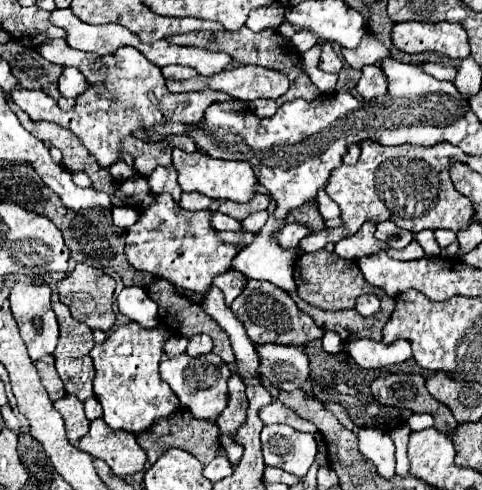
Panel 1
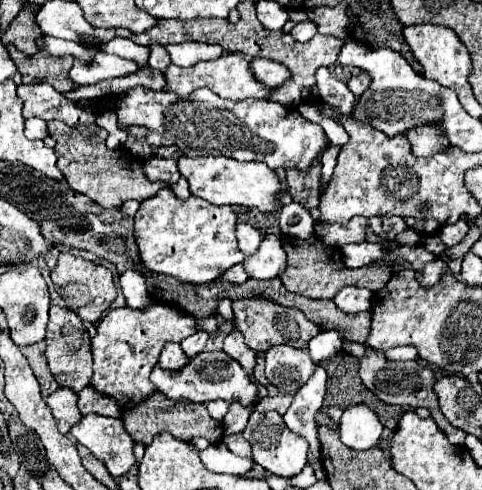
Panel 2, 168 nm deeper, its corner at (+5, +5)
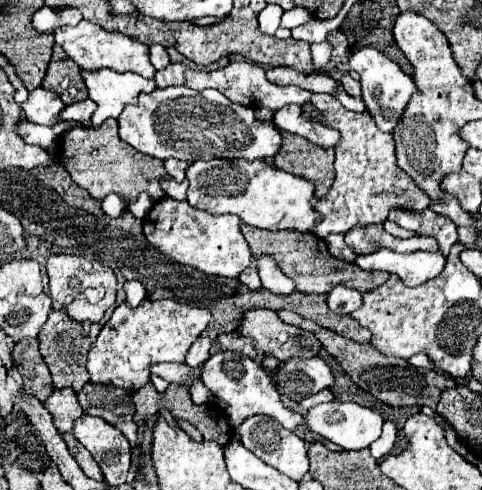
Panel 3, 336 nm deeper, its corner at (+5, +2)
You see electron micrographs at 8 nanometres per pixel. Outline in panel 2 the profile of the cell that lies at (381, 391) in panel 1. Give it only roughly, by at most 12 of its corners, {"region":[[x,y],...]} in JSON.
{"region":[[360,359],[362,383],[384,403],[426,407],[452,445],[452,427],[432,391],[434,373],[418,361]]}

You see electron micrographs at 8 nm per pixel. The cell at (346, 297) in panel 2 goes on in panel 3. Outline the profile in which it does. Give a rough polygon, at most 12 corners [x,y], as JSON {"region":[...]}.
{"region":[[338,284],[328,294],[334,314],[350,314],[362,306],[358,290]]}

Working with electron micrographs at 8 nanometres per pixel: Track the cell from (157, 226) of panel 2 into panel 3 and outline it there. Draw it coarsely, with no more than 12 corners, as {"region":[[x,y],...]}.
{"region":[[160,198],[144,234],[204,274],[238,278],[252,252],[234,214]]}

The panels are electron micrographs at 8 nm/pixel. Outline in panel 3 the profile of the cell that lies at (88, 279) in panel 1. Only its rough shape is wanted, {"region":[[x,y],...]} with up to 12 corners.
{"region":[[52,254],[50,296],[78,322],[100,322],[116,276],[98,260]]}

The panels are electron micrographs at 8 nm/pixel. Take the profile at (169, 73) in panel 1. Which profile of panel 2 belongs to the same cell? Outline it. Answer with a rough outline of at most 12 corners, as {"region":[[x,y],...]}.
{"region":[[162,45],[150,47],[150,67],[164,73],[172,63]]}

